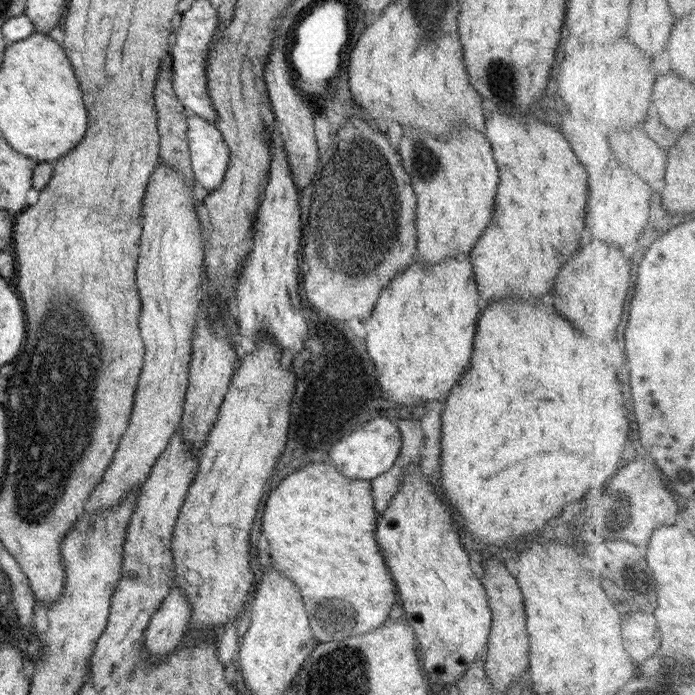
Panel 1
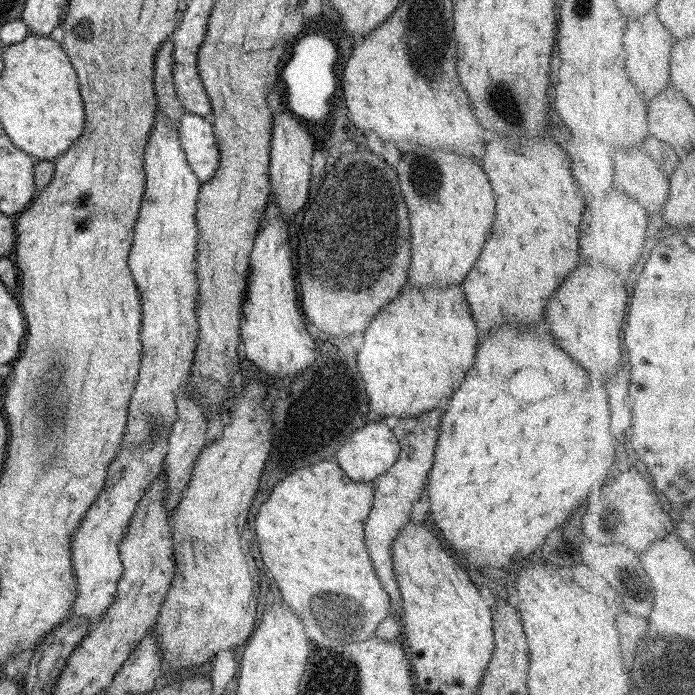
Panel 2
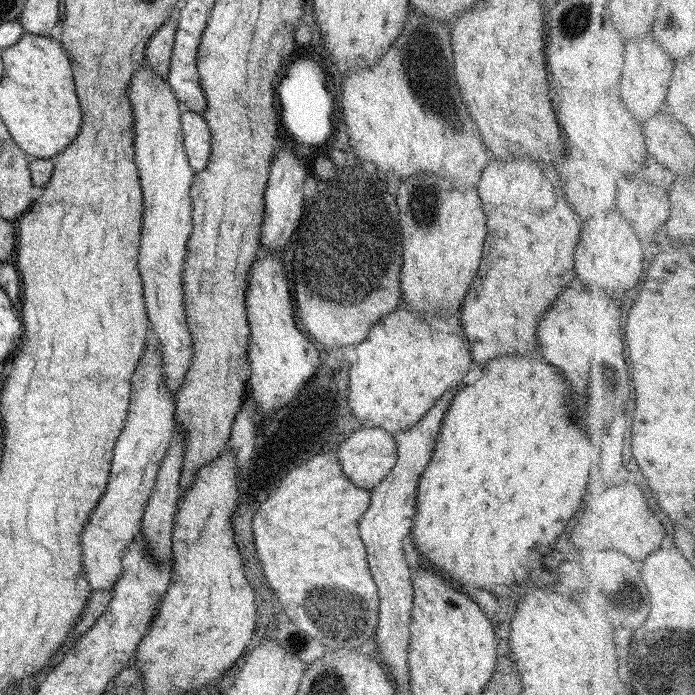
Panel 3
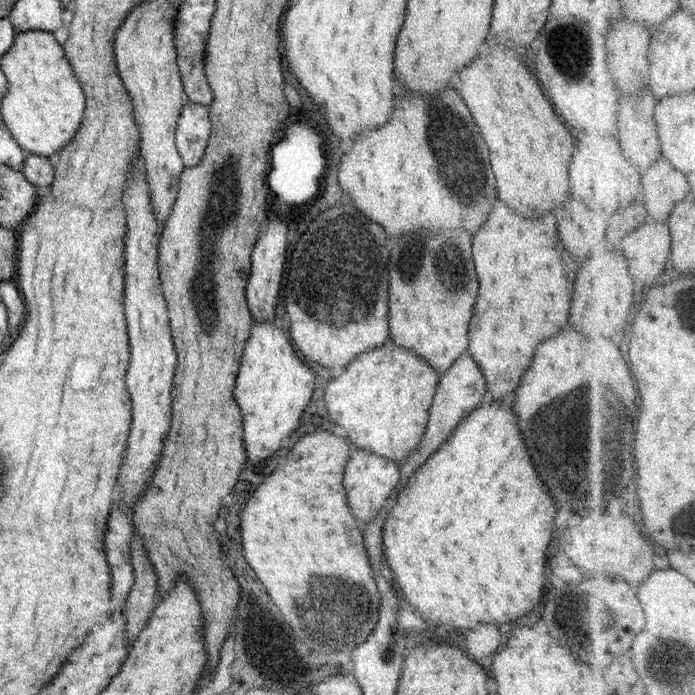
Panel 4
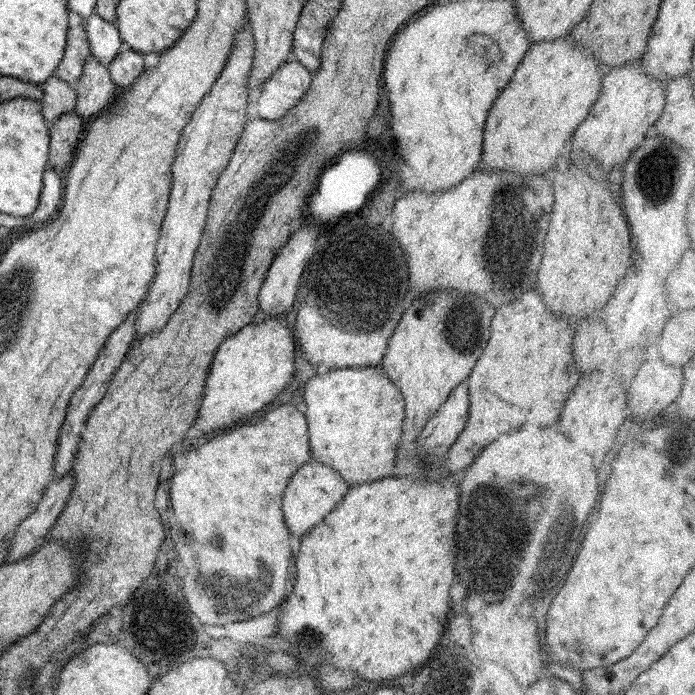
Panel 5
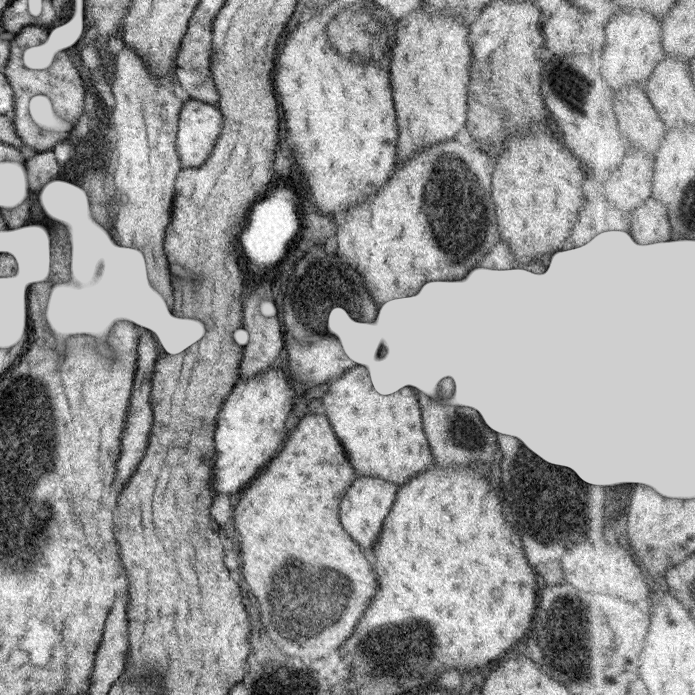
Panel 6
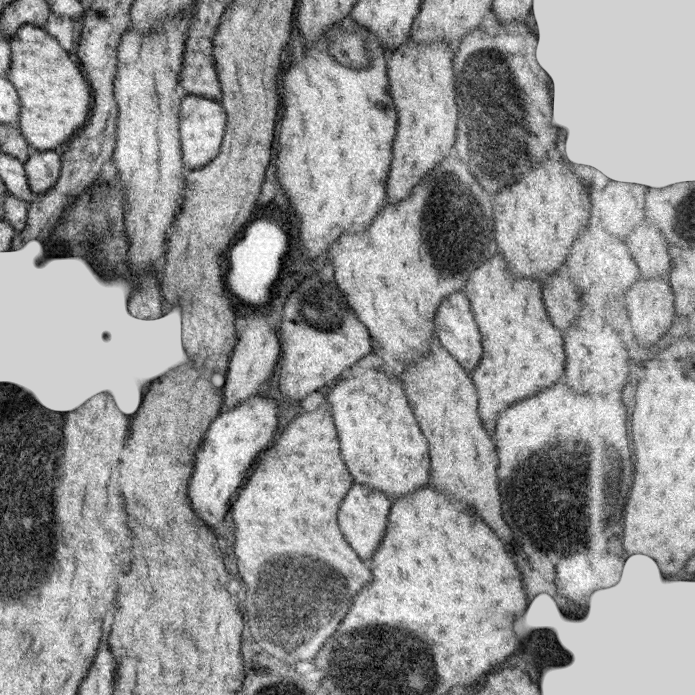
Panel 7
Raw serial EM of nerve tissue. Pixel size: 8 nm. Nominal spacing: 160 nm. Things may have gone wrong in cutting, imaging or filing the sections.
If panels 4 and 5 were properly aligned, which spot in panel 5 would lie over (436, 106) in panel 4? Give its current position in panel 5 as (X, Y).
(520, 157)

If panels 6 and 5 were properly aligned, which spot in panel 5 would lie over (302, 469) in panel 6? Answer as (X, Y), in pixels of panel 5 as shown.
(260, 443)

